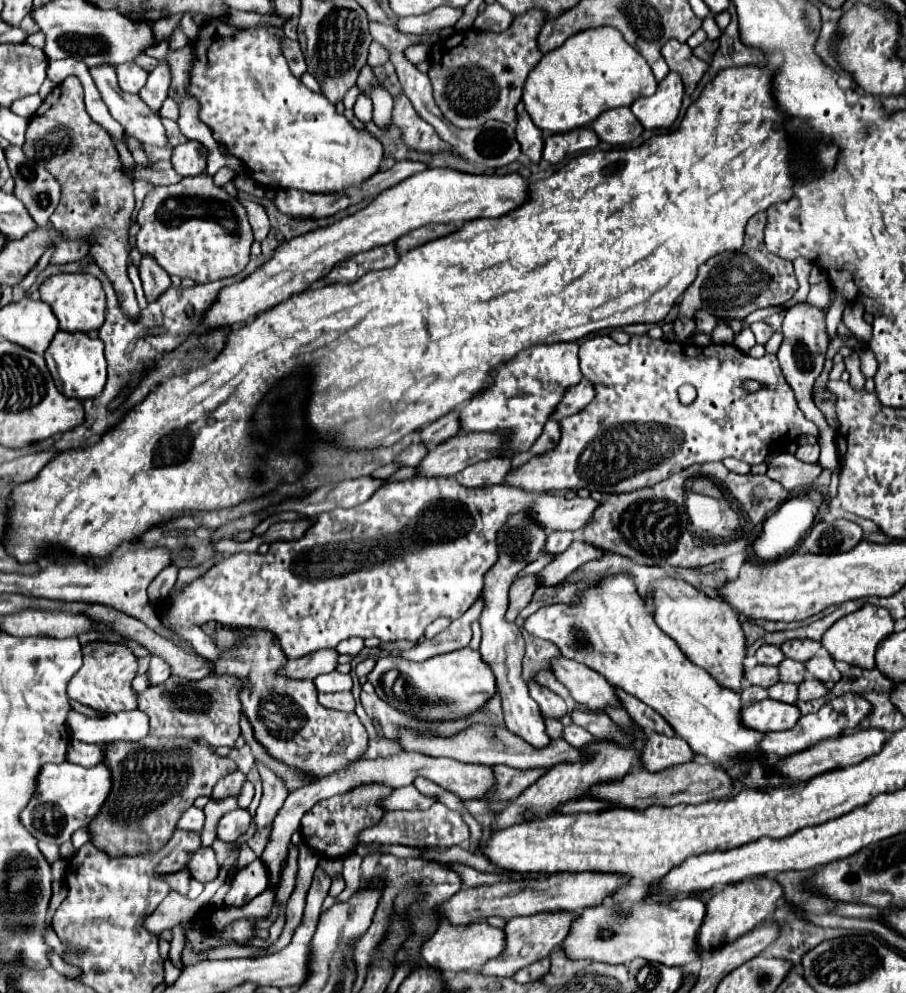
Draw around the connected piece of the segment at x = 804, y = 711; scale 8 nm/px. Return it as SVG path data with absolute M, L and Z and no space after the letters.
M813 699L813 701L797 701L797 707L801 711L801 715L809 715L817 709L821 709L821 705L825 705L825 699Z

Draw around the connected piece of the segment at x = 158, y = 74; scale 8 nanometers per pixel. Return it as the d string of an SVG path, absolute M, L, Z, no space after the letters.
M159 61L159 65L151 71L147 85L141 89L141 99L153 109L159 111L161 103L167 99L169 93L169 85L171 85L171 69L167 61Z

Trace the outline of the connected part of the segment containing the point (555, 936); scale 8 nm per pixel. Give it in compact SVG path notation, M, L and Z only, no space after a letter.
M537 913L529 917L513 917L505 925L505 951L499 955L501 961L487 961L485 967L479 969L481 975L487 977L513 977L519 969L547 957L569 933L573 917L577 913Z

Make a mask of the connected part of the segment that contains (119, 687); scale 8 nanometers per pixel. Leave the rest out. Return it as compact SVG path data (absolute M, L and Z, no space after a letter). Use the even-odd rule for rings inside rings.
M93 643L91 647L87 645L82 648L85 655L83 666L79 669L79 673L69 681L69 689L67 689L69 697L99 711L103 717L109 717L119 711L137 709L137 693L133 691L133 685L131 685L131 681L137 675L137 659L133 651L119 643ZM91 647L99 648L92 653ZM102 653L105 657L100 657Z

